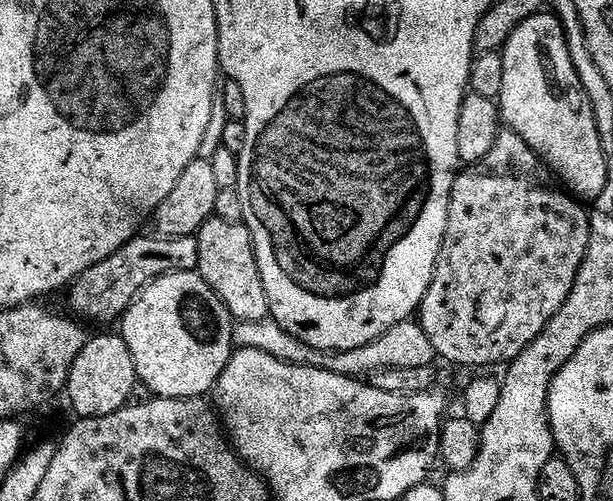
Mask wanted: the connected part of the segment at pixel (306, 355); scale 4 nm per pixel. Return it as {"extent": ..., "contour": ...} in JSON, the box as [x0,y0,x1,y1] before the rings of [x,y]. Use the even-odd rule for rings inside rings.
{"extent":[233,319,435,377],"contour":[[[269,319],[263,322],[238,322],[233,329],[233,346],[237,349],[242,347],[259,349],[284,363],[294,363],[300,367],[314,367],[336,375],[350,377],[369,377],[376,372],[390,369],[402,371],[412,367],[428,367],[435,359],[431,341],[427,341],[427,335],[423,333],[420,322],[417,321],[406,321],[395,325],[391,329],[387,329],[387,333],[383,333],[375,341],[371,341],[359,349],[336,353],[316,351],[313,347],[306,347],[305,344],[286,334],[277,323]]]}

